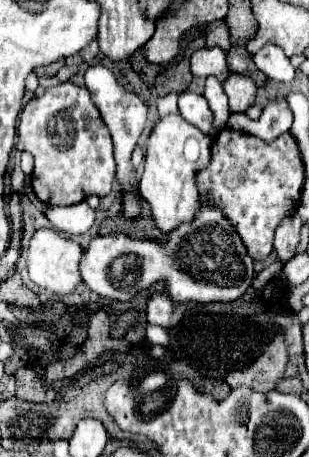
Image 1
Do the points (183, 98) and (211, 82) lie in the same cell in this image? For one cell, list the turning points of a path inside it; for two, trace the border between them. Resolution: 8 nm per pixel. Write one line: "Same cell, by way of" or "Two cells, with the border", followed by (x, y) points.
Two cells, with the border (203, 95), (208, 100), (210, 109), (212, 109), (212, 113), (214, 113), (215, 128), (219, 130)

